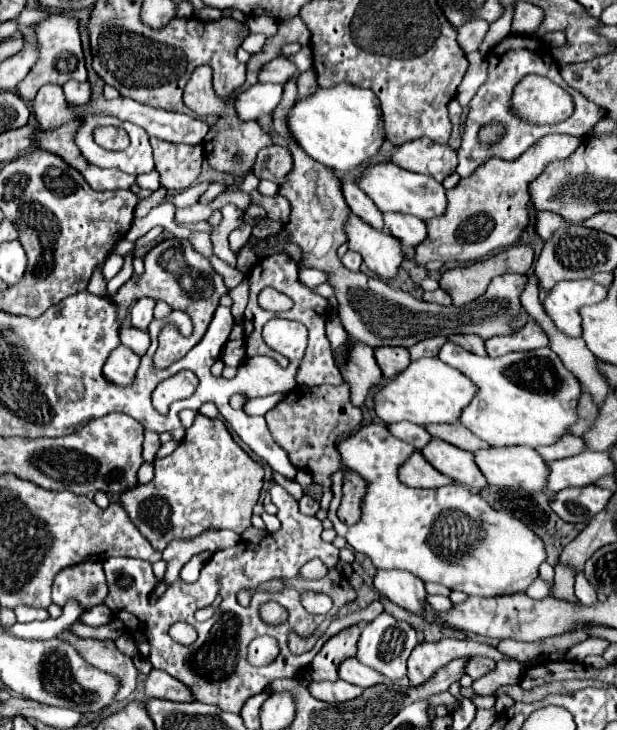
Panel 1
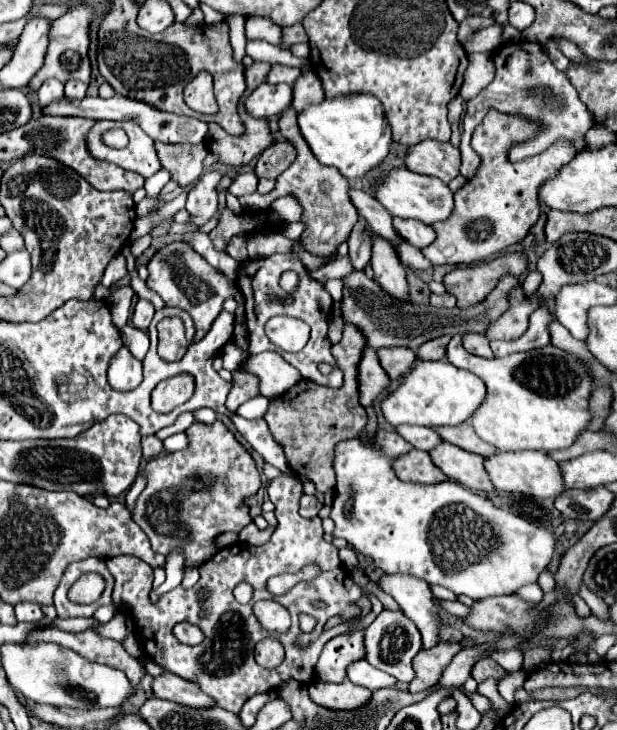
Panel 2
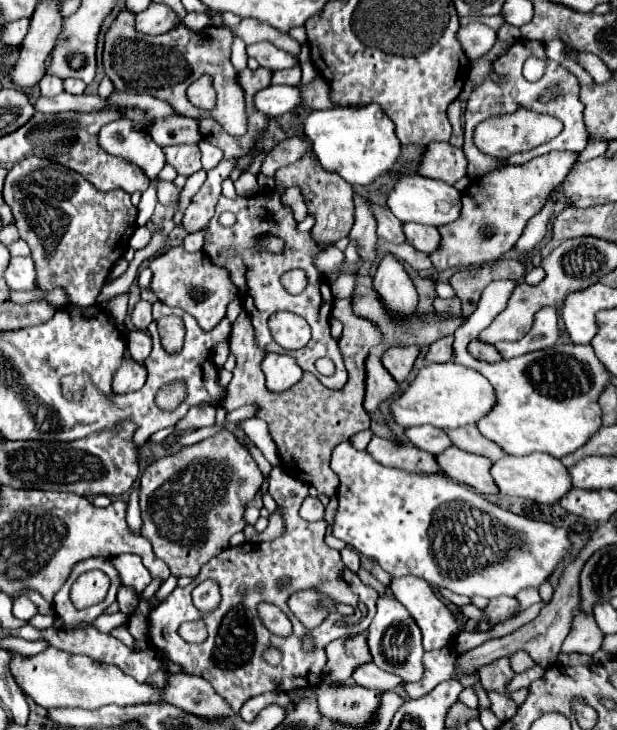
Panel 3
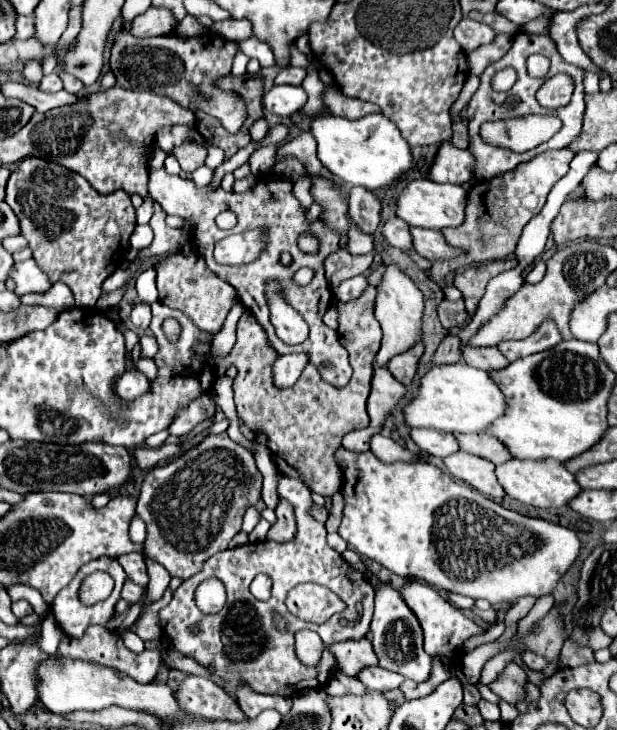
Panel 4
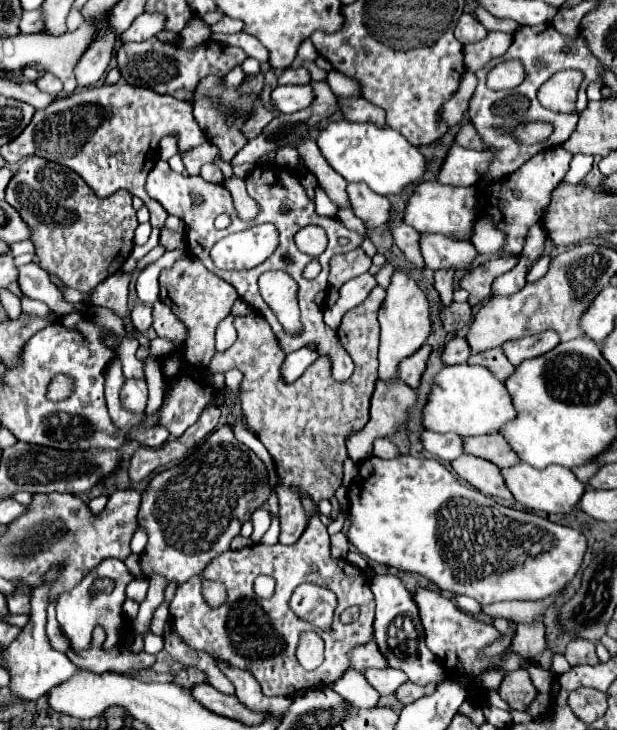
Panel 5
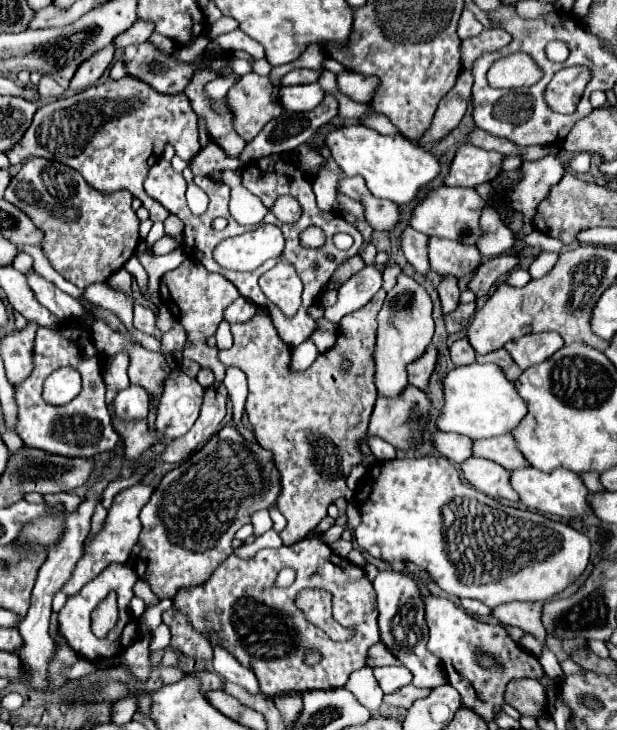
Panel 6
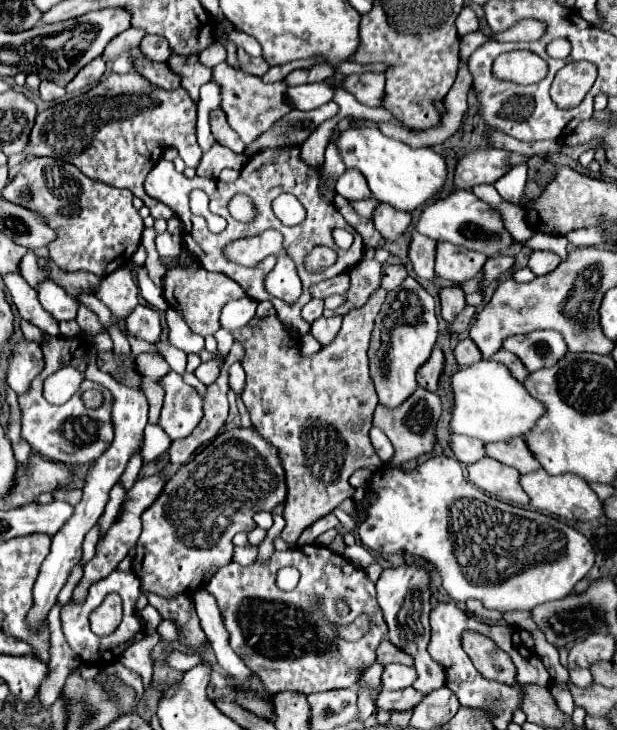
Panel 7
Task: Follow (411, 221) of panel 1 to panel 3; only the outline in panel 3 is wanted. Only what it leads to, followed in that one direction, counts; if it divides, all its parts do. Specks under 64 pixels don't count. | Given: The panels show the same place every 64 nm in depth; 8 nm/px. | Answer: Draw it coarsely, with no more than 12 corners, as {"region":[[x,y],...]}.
{"region":[[402,224],[408,244],[430,254],[440,244],[432,226]]}

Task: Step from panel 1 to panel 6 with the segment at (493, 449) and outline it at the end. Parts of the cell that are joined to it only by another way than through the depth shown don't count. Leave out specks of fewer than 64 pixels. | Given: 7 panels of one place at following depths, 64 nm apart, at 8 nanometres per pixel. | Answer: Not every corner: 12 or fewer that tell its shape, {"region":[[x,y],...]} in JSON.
{"region":[[510,472],[530,510],[574,518],[588,512],[576,472]]}

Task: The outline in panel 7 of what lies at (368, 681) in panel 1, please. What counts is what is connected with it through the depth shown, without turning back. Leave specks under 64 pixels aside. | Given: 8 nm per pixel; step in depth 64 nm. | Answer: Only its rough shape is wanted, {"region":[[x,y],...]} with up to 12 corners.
{"region":[[402,664],[384,666],[384,690],[408,688],[416,670]]}

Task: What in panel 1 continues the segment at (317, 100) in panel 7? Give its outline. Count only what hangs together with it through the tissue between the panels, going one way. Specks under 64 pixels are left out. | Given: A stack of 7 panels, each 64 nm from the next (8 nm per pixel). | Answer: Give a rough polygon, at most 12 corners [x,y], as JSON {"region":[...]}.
{"region":[[254,84],[234,96],[240,120],[272,114],[282,84]]}

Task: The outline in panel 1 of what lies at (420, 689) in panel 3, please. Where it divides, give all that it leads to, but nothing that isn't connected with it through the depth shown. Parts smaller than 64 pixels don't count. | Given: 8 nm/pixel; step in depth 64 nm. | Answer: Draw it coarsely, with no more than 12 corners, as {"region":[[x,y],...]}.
{"region":[[442,638],[418,642],[408,658],[412,686],[460,656],[502,660],[494,646]]}

